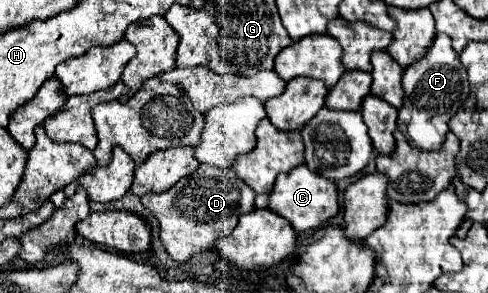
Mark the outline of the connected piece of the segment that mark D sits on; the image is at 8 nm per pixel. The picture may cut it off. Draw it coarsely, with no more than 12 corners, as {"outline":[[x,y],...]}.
{"outline":[[200,165],[142,205],[174,261],[214,247],[252,189]]}

